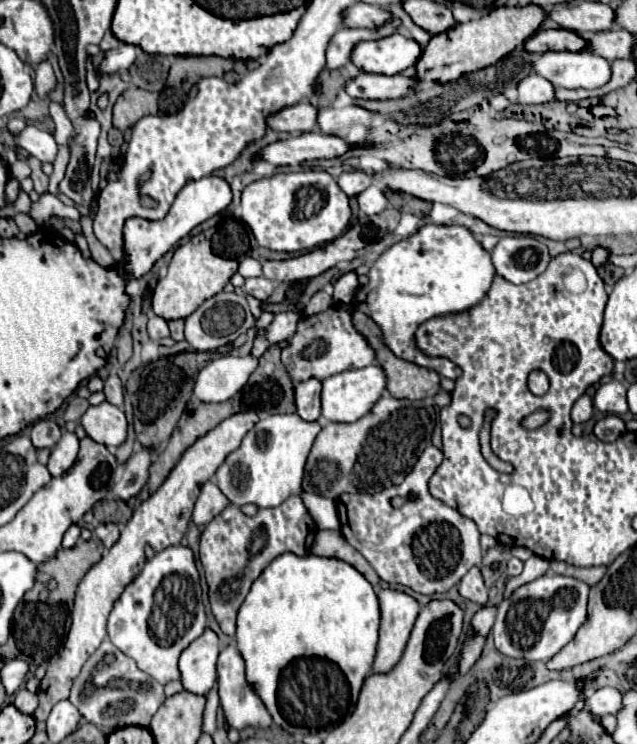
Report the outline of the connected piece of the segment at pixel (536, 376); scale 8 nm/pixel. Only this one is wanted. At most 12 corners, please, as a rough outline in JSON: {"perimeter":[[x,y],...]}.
{"perimeter":[[543,371],[529,375],[529,389],[535,395],[547,393],[549,379]]}

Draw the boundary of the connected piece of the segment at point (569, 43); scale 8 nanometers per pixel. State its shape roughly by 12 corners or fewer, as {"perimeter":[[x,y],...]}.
{"perimeter":[[545,29],[525,41],[531,53],[573,51],[589,41],[571,29]]}

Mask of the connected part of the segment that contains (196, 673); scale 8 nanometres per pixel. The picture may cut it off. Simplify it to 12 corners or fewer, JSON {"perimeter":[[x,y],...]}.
{"perimeter":[[205,629],[179,659],[185,691],[205,695],[217,679],[219,637]]}

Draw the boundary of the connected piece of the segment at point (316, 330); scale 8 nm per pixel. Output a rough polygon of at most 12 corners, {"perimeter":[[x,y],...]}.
{"perimeter":[[345,307],[303,317],[281,349],[293,383],[373,365]]}

